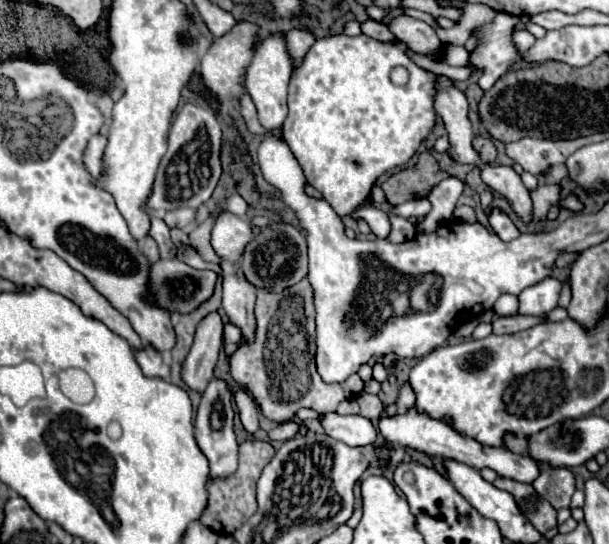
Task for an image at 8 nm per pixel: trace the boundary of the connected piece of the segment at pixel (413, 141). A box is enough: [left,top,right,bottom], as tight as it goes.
[282,35,436,217]

